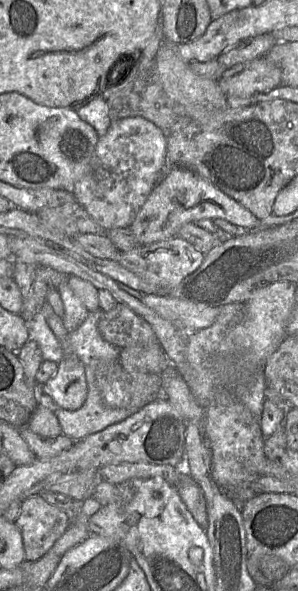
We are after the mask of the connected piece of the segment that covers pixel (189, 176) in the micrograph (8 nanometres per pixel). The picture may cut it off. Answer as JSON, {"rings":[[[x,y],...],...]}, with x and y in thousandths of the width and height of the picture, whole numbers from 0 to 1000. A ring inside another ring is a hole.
{"rings":[[[584,284],[534,305],[433,384],[463,411],[493,415],[587,401],[617,379],[685,369],[755,371],[822,389],[876,386],[876,374],[832,354],[624,284]]]}

